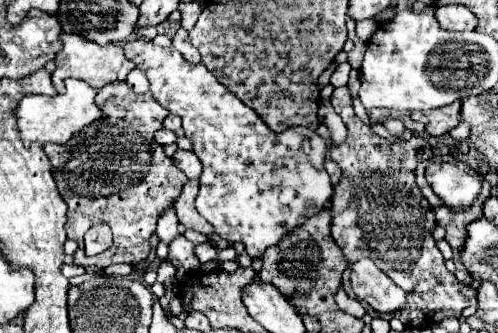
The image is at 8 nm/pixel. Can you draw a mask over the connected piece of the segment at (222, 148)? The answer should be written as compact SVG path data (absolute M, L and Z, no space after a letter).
M138 39L124 45L124 55L146 73L152 97L172 115L182 119L182 129L192 141L192 151L202 163L196 209L222 239L230 243L242 243L250 257L262 257L266 247L278 243L288 231L330 205L334 187L324 169L328 147L314 129L290 127L282 133L274 133L254 109L246 107L240 99L236 99L236 95L226 91L226 87L214 79L214 73L206 71L202 63L188 63L174 47L158 47L152 41Z

